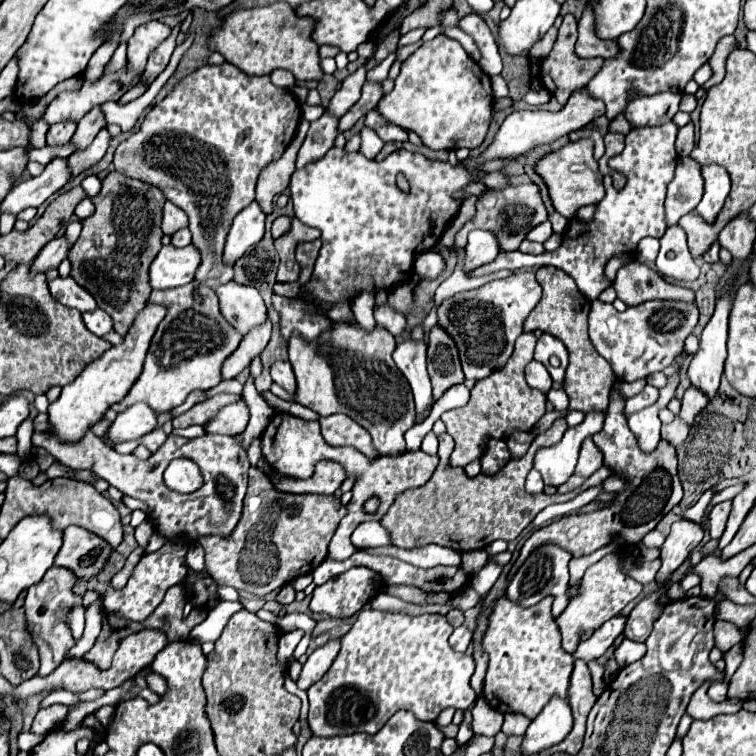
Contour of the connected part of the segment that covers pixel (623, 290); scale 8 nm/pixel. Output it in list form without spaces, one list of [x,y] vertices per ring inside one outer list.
[[[631,262],[619,268],[613,286],[617,290],[617,298],[621,298],[627,306],[637,306],[647,300],[695,302],[695,296],[689,288],[669,284],[655,270],[641,262]]]

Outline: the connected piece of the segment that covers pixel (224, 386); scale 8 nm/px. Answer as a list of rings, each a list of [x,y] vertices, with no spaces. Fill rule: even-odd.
[[[223,380],[217,388],[211,388],[211,390],[207,390],[205,392],[205,396],[207,398],[211,398],[211,396],[215,396],[215,394],[221,394],[221,392],[231,392],[231,394],[241,394],[241,390],[243,390],[243,384],[241,382],[237,382],[237,380]]]

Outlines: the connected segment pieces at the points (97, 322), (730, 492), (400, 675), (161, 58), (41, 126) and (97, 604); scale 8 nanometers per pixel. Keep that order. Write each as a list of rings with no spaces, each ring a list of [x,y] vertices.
[[[101,308],[95,310],[95,312],[83,314],[83,318],[87,322],[87,328],[93,330],[97,336],[107,336],[107,334],[115,332],[113,330],[113,318],[105,310],[101,310]]]
[[[739,482],[739,484],[735,484],[735,486],[729,486],[729,488],[725,488],[725,490],[721,490],[721,492],[719,492],[719,494],[717,494],[717,496],[713,498],[713,502],[711,502],[711,506],[707,508],[704,521],[700,523],[703,528],[707,524],[708,515],[712,510],[712,508],[715,506],[715,504],[719,504],[719,502],[723,502],[723,500],[729,500],[731,496],[735,496],[737,492],[741,492],[741,488],[745,488],[745,482]]]
[[[363,608],[357,616],[353,628],[339,638],[339,654],[333,660],[331,668],[325,676],[315,682],[309,694],[309,726],[315,736],[333,738],[341,734],[377,734],[385,722],[401,708],[411,710],[419,720],[435,722],[437,714],[449,706],[467,710],[475,702],[475,692],[469,684],[475,662],[473,656],[461,654],[451,650],[447,638],[451,636],[453,626],[441,614],[421,614],[421,616],[407,616],[397,612],[381,612],[373,608]]]
[[[182,22],[177,24],[171,31],[171,36],[151,54],[151,58],[149,58],[149,64],[147,64],[147,70],[145,70],[145,76],[139,80],[139,84],[137,86],[133,86],[131,88],[131,92],[125,92],[123,94],[123,98],[121,100],[117,100],[117,104],[127,104],[127,102],[131,102],[131,100],[135,100],[135,98],[139,98],[145,90],[147,90],[147,86],[165,70],[165,66],[169,64],[169,58],[171,58],[171,54],[176,48],[176,38],[180,32]]]
[[[43,120],[33,124],[33,132],[31,132],[33,148],[45,148],[45,134],[47,134],[47,124]]]
[[[97,596],[97,600],[93,604],[87,606],[85,610],[85,634],[83,638],[75,644],[75,648],[69,650],[67,656],[83,656],[85,652],[89,652],[89,648],[93,648],[99,632],[101,632],[101,604],[103,604],[103,596]]]

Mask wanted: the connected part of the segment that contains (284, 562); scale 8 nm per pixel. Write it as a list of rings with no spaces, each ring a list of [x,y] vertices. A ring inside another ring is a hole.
[[[255,466],[249,468],[249,490],[243,516],[229,538],[205,536],[199,544],[205,548],[205,566],[213,580],[239,592],[267,596],[283,588],[297,576],[315,570],[327,556],[327,544],[335,534],[345,506],[337,496],[325,494],[285,494],[267,482],[267,474]],[[277,502],[281,512],[277,522],[267,522],[267,508]]]

